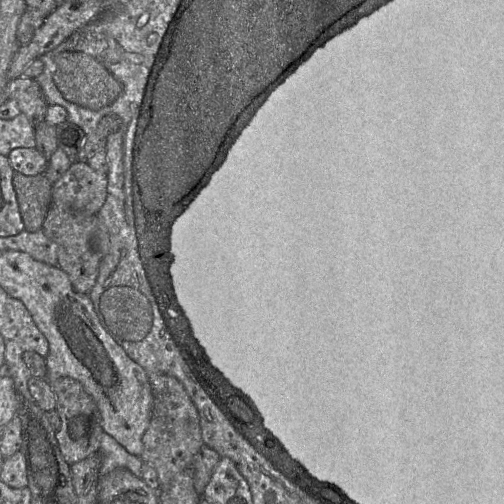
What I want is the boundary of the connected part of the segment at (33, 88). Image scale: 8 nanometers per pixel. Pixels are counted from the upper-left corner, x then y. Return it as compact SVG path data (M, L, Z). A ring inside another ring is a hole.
M20 76L9 80L5 95L7 99L17 102L20 111L26 115L34 127L45 121L48 104L35 79Z

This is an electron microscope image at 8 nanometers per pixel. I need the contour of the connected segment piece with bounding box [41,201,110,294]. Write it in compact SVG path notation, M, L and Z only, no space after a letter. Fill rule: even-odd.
M51 201L41 230L56 245L57 265L67 273L74 289L79 293L88 294L96 282L100 262L109 249L107 228L99 221L97 215L81 215Z

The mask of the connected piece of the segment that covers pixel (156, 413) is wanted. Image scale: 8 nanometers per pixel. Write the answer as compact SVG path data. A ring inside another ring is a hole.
M149 374L153 397L151 418L142 437L141 460L152 466L158 475L160 489L168 486L180 472L191 466L194 456L204 444L199 425L198 411L183 385L165 374Z

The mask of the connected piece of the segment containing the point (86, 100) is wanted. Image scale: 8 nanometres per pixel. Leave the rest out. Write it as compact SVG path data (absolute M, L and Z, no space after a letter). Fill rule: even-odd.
M62 52L54 59L53 81L69 102L91 110L99 110L113 103L123 86L99 61L83 52Z

